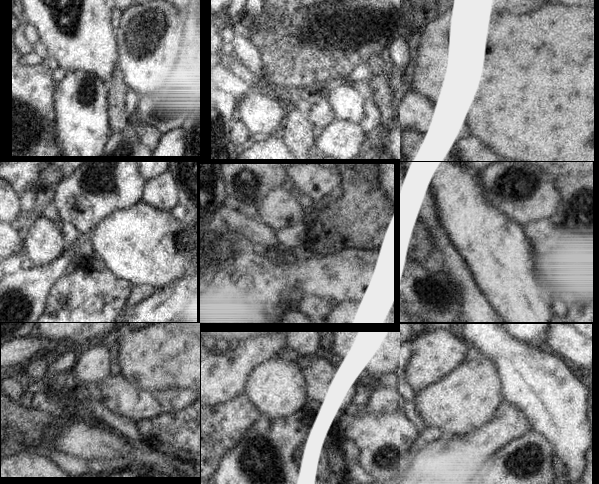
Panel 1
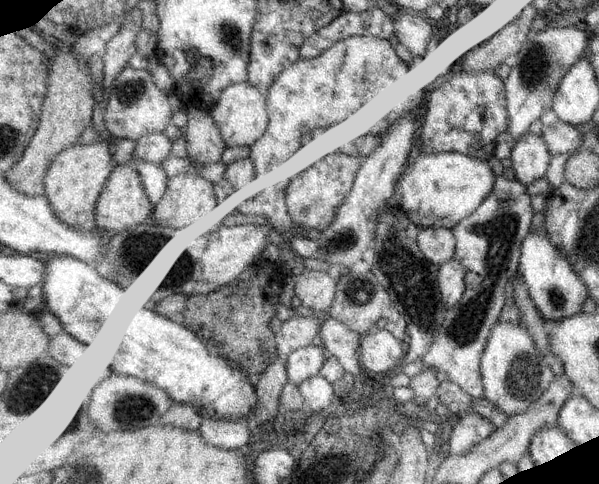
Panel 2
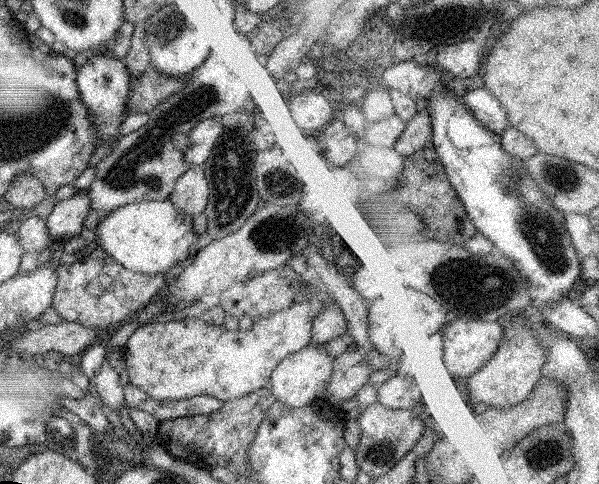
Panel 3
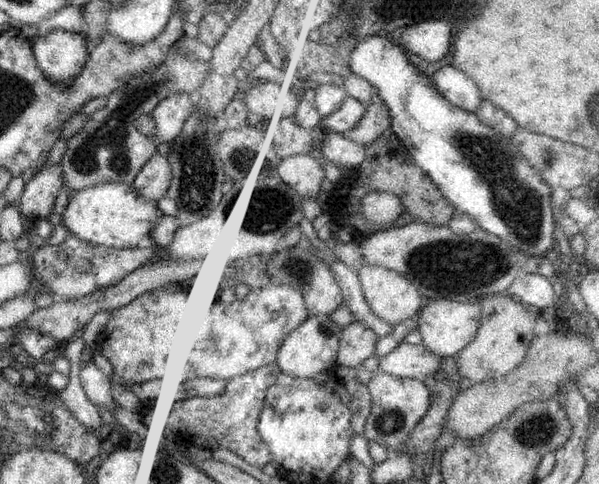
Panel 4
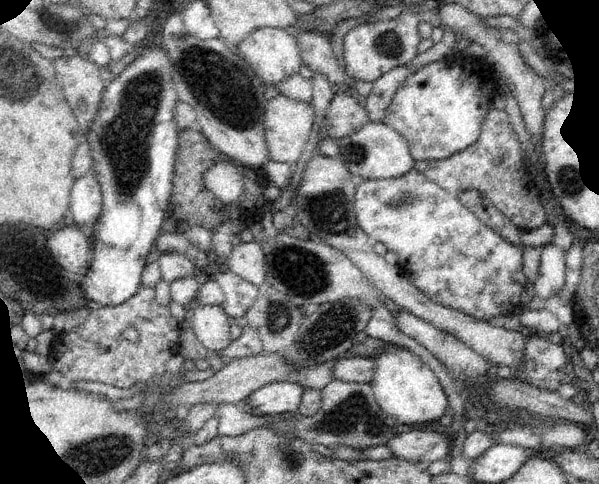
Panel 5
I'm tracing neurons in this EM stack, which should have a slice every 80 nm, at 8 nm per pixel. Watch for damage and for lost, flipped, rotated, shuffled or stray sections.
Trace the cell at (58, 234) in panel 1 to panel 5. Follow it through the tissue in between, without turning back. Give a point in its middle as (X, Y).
(427, 446)

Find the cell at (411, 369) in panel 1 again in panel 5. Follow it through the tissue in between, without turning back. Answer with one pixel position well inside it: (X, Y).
(273, 55)

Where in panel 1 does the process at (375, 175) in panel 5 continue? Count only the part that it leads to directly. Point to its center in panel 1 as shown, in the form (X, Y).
(277, 387)

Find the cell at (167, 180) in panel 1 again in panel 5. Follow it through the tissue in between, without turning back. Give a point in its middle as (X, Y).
(358, 368)

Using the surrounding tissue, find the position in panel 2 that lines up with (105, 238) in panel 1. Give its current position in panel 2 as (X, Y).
(473, 181)

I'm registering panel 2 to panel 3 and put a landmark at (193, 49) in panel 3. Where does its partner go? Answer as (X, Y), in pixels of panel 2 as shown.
(496, 370)

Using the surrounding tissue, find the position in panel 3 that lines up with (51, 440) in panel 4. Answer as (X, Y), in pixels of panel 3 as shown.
(67, 450)

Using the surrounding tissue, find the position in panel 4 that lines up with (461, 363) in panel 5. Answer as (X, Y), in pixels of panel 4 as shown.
(85, 270)

